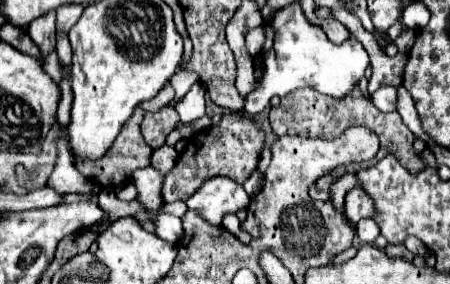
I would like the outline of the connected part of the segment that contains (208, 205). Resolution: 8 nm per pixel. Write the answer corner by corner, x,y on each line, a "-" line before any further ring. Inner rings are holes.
212,176
186,200
186,206
198,210
208,222
220,224
226,212
246,208
250,202
244,186
228,176

